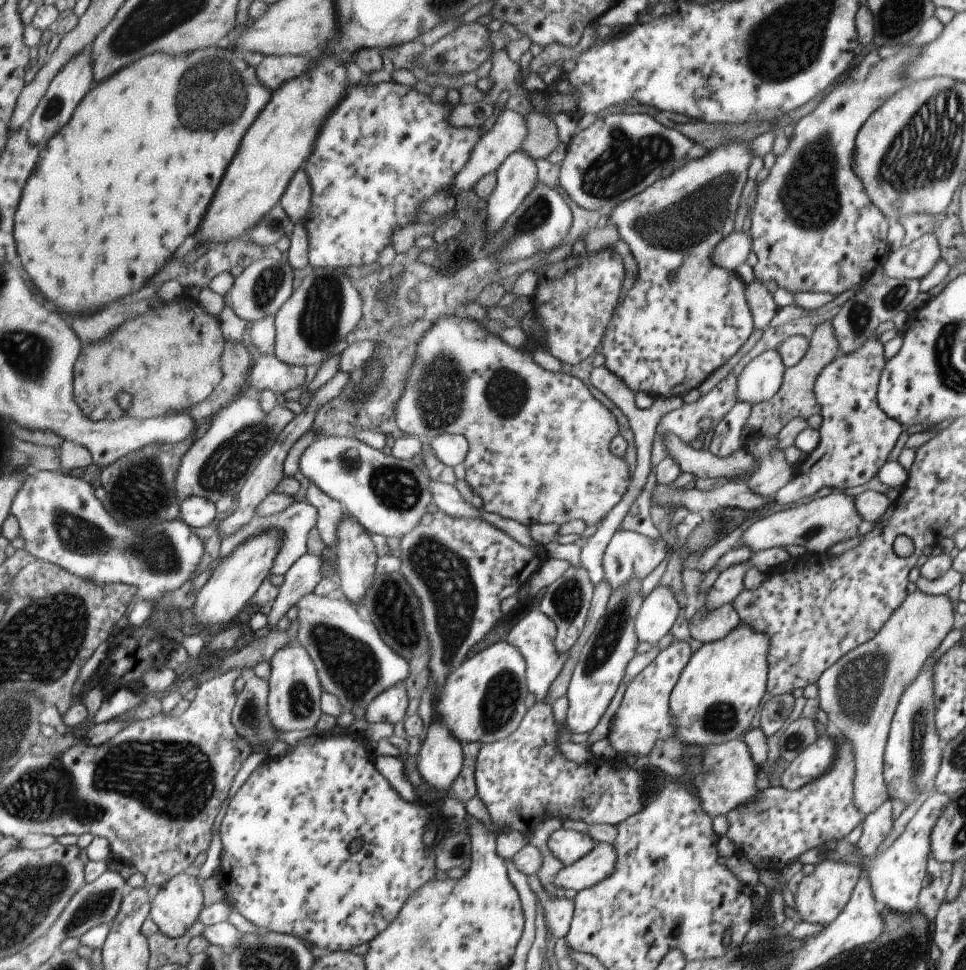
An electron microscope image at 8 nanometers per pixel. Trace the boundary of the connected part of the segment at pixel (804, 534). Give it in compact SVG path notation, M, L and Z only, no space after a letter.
M832 493L824 498L816 498L808 504L798 504L794 508L780 509L778 512L758 520L746 529L741 537L741 546L748 546L755 557L760 550L768 550L775 547L803 546L807 552L813 554L828 553L828 548L833 547L842 540L854 538L859 535L858 527L862 522L854 498L844 494Z

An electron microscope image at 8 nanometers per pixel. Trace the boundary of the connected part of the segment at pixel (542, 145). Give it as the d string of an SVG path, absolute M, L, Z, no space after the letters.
M530 112L524 118L526 118L526 138L520 149L535 159L548 158L561 142L556 124L538 112Z

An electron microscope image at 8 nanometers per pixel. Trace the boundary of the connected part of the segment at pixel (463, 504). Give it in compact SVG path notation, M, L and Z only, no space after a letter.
M431 478L432 502L446 514L458 518L481 518L482 510L468 504L457 491L455 485Z

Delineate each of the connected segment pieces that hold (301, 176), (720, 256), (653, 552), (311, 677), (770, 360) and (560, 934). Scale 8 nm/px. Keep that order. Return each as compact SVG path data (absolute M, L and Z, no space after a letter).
M298 169L278 202L294 224L304 221L311 203L310 190L306 171Z
M735 232L726 236L714 248L712 262L716 266L722 266L726 270L736 271L738 266L746 263L746 259L752 251L752 236L746 232Z
M618 529L603 556L604 576L612 591L632 579L643 581L666 556L666 542L642 536L628 529Z
M296 641L280 648L269 662L271 674L269 679L269 694L266 702L268 716L272 726L279 733L290 731L313 731L320 716L321 685L317 676L317 669L308 656L306 648L302 648Z
M777 349L756 356L756 358L740 372L740 376L738 376L735 402L746 402L746 404L750 404L751 407L760 404L760 402L768 402L768 400L774 398L778 390L780 390L785 370Z
M527 876L527 881L532 892L536 894L537 901L541 903L546 928L550 930L551 938L557 941L566 938L575 910L573 900L550 898L538 876Z

